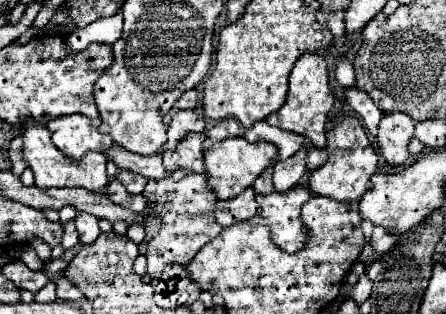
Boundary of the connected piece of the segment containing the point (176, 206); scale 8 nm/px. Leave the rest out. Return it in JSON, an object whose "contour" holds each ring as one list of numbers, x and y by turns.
{"contour":[[188,169,168,171,168,175,164,175,164,179,148,181,148,185,144,189,144,197,146,197,148,207,152,207,152,211,160,213,160,217,162,217,162,227,156,233,156,237,152,237,148,241,148,251,146,251,148,273,156,279,162,275,162,271,168,263,188,265,194,259,194,255,206,243,210,243,216,235,220,235,220,231,224,229,214,219,216,195,208,189,206,175,200,175,200,173,194,173]]}

